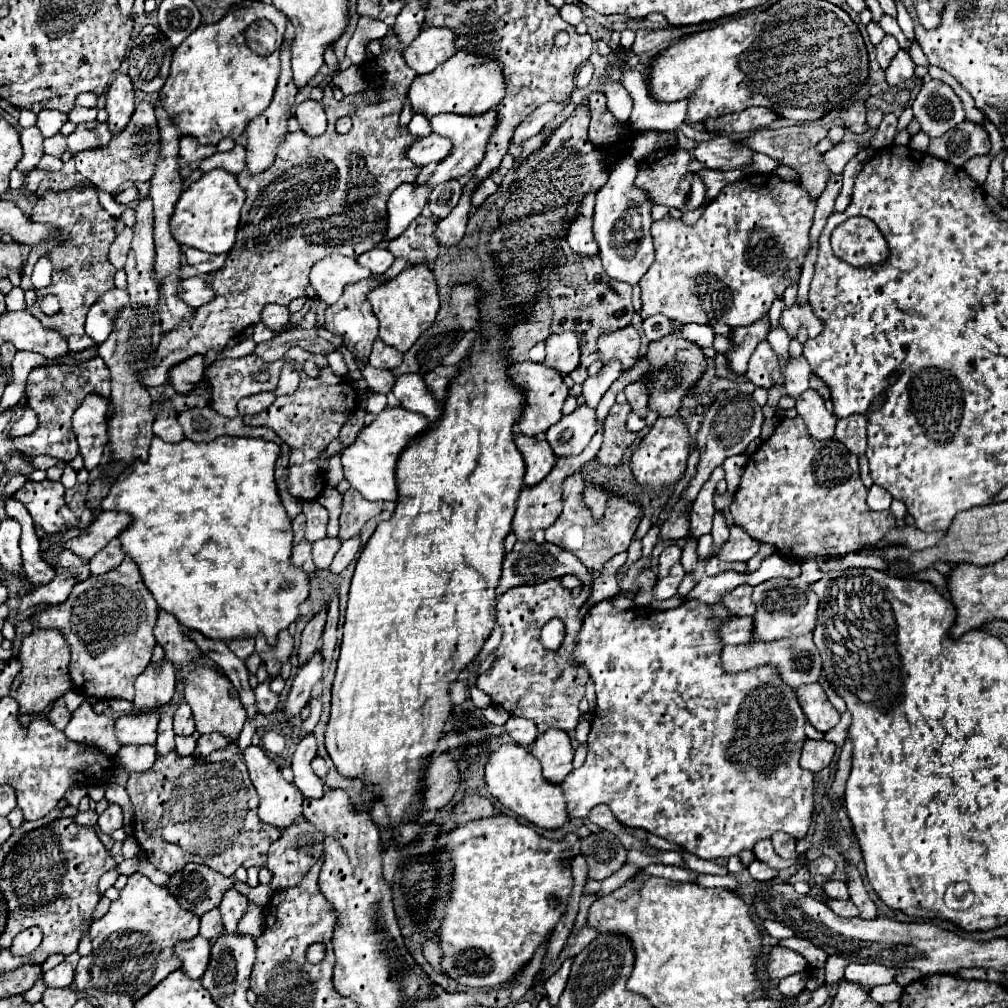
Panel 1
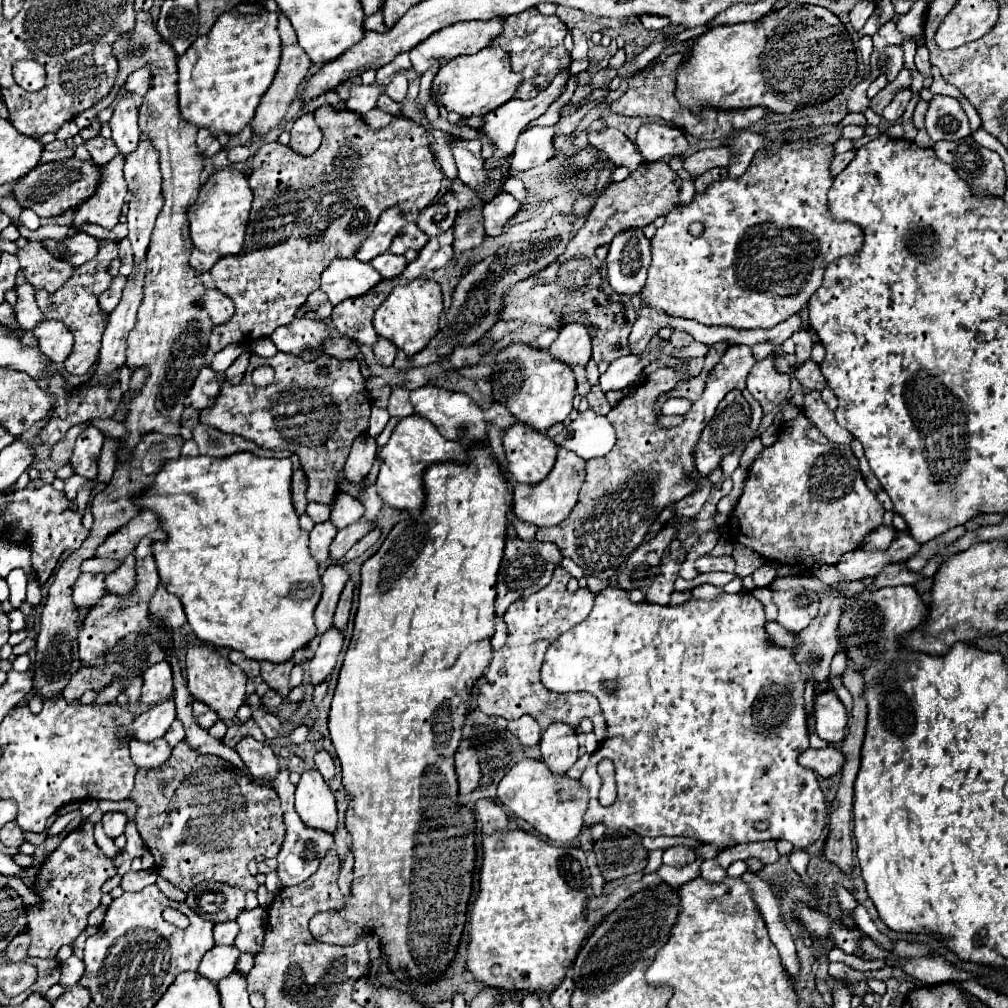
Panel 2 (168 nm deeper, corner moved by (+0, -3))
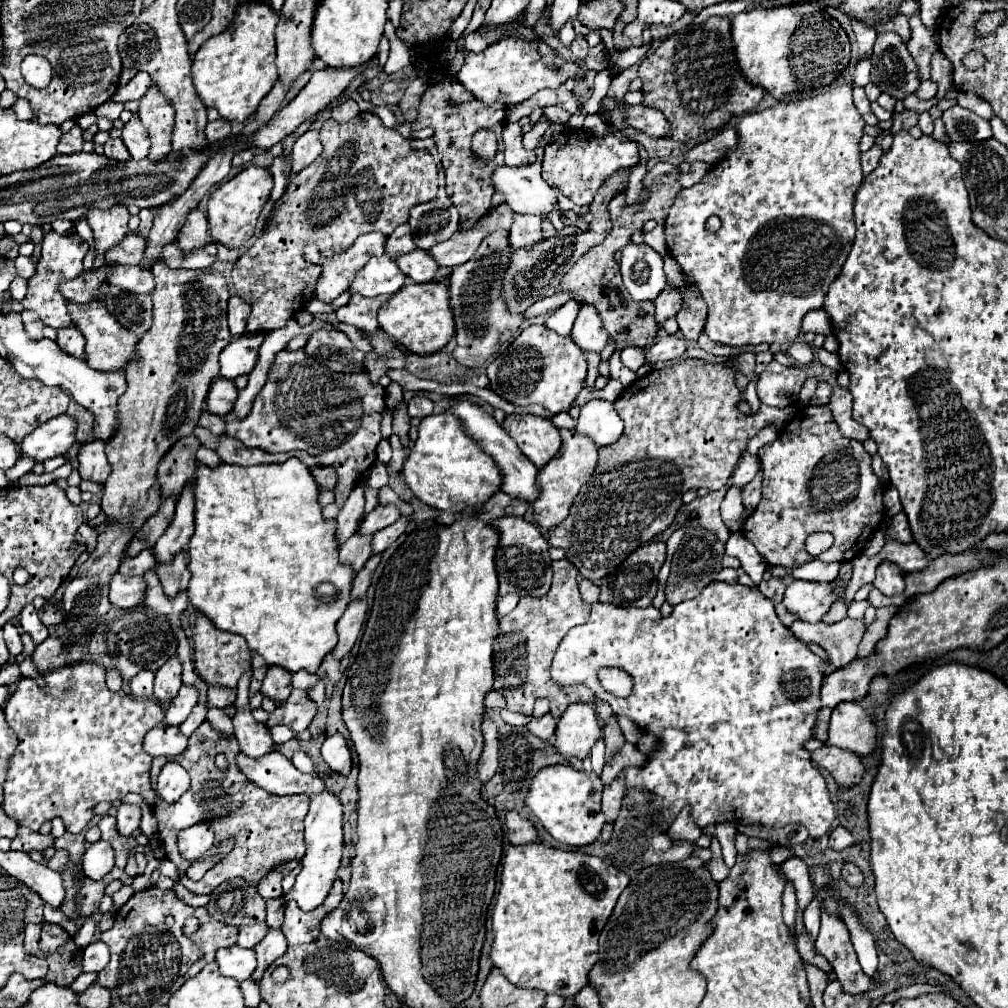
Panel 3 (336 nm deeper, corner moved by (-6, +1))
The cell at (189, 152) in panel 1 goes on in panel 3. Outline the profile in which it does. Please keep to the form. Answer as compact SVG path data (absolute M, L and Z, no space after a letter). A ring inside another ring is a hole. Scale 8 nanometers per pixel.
M218 118L214 122L208 122L208 126L206 126L206 138L210 142L220 142L220 140L224 140L228 136L230 136L230 122L228 120Z

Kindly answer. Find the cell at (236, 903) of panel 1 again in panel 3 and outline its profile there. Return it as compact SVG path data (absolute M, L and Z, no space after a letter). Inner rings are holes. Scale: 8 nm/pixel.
M270 930L266 934L266 938L254 948L254 952L256 952L256 958L258 958L258 966L256 966L254 974L252 974L252 980L258 984L262 980L262 976L264 976L264 970L268 966L272 966L282 954L286 954L286 938L284 938L284 934L280 930Z

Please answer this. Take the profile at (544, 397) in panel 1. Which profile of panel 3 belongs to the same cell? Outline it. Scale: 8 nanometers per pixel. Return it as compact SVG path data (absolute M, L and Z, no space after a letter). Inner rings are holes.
M530 326L496 356L488 366L490 388L516 406L542 404L552 414L570 410L586 378L586 358L570 336L560 336L548 326Z

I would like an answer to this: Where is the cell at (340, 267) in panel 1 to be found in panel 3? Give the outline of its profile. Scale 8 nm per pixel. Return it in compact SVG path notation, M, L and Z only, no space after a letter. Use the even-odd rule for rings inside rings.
M390 256L372 258L362 270L358 270L350 290L362 296L392 296L406 284L406 274L396 266Z

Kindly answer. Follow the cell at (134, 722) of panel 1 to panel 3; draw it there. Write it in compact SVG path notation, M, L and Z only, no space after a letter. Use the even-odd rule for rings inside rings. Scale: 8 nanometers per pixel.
M184 684L184 686L180 688L178 696L172 700L170 708L166 710L164 722L172 724L172 726L180 726L180 724L188 718L188 714L190 714L192 708L196 706L196 702L198 702L198 690L194 690L194 686L186 686L186 684Z

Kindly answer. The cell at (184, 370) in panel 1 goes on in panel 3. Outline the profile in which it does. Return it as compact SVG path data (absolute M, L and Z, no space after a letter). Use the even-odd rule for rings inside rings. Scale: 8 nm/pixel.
M216 378L206 398L206 410L218 416L226 416L232 412L236 398L238 398L238 388L232 386L232 382L226 378Z

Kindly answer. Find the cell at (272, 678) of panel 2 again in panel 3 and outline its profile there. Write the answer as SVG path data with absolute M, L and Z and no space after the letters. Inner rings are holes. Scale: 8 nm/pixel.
M270 666L260 692L274 702L284 702L286 696L290 696L290 692L292 692L290 678L292 678L292 674L288 670L282 670L280 666Z

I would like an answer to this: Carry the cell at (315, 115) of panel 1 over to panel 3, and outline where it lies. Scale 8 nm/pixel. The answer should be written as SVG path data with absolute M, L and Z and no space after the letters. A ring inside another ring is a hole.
M316 130L304 132L294 144L292 172L296 174L298 170L304 170L306 166L310 166L310 162L314 162L320 156L320 152L322 152L322 144L318 140L318 132Z

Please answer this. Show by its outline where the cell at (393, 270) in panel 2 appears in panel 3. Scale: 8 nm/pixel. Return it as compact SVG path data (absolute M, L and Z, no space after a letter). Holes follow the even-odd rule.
M414 248L408 254L402 254L396 260L396 264L408 276L410 282L434 282L436 270L440 268L438 262L426 250L420 250L420 248Z

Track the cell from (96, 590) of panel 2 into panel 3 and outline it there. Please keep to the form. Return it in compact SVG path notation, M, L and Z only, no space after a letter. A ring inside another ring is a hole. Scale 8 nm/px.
M114 574L110 582L110 602L116 608L132 610L142 604L146 598L146 580L144 576L122 576Z

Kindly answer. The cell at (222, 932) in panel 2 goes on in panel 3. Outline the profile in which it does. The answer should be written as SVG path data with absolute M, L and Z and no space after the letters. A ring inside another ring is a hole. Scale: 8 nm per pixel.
M266 922L262 924L254 924L254 926L242 926L240 934L238 934L238 946L240 948L254 948L264 936L266 936Z

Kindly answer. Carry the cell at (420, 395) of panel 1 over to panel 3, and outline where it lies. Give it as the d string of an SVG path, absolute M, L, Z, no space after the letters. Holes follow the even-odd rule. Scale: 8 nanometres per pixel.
M454 402L450 412L466 426L466 430L478 440L478 444L498 462L502 474L504 474L504 486L502 492L506 492L512 498L520 498L526 502L534 502L540 494L540 486L538 486L538 468L518 450L516 442L510 440L510 436L502 430L502 426L490 416L486 414L480 406L472 404L472 402Z

